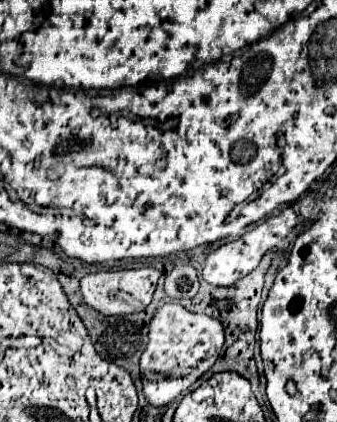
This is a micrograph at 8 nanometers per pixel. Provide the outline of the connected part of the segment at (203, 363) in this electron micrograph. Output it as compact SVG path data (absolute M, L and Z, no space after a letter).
M163 305L149 325L149 345L141 355L141 383L151 405L169 405L179 393L187 391L219 357L225 335L223 325L209 317L189 313L181 305Z

